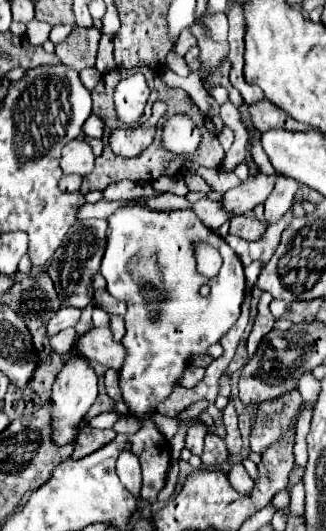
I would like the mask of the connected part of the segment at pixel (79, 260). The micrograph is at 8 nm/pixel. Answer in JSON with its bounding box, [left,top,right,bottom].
[47,220,107,308]

